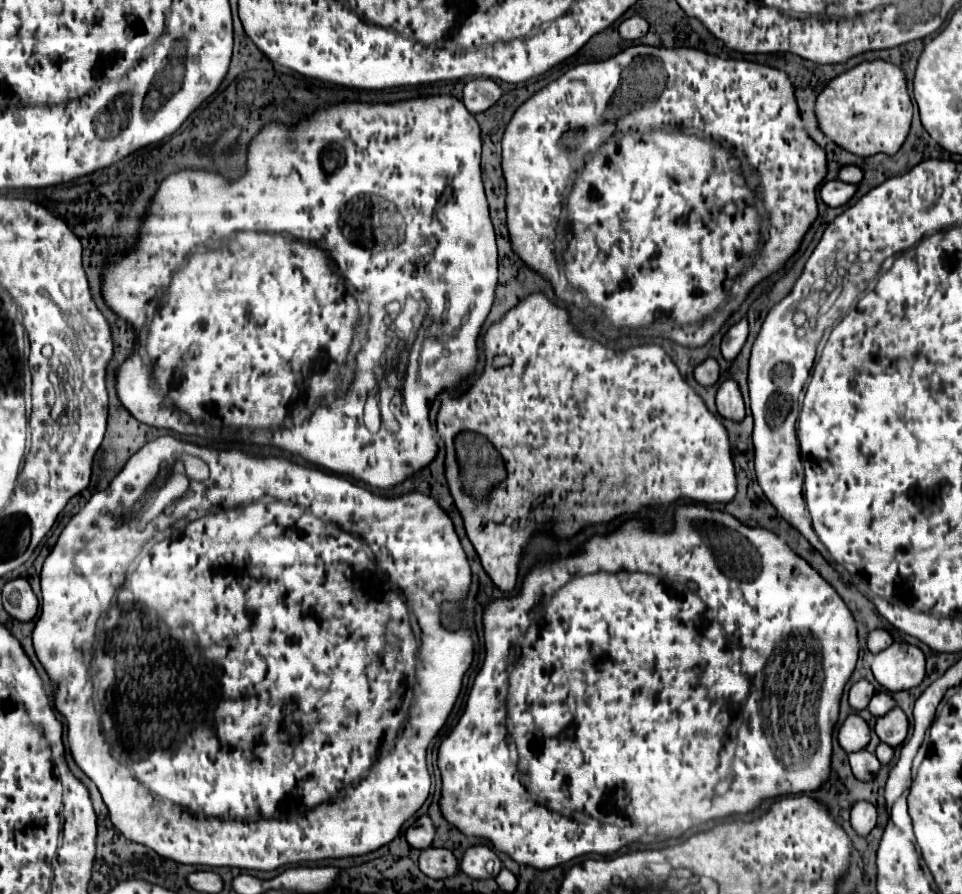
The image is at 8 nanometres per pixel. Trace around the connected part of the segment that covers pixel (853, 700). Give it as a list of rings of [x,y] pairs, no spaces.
[[[862,678],[862,680],[858,680],[858,682],[852,684],[852,688],[848,692],[848,702],[850,702],[850,706],[854,710],[860,712],[860,710],[864,710],[868,706],[872,694],[874,694],[874,686],[868,680]]]

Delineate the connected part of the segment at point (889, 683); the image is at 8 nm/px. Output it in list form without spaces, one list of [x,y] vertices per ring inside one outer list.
[[[894,642],[872,660],[872,674],[888,692],[910,690],[924,680],[924,654],[908,642]]]

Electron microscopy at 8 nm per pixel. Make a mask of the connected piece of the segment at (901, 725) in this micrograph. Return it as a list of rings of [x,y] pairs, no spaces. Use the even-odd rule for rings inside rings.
[[[892,708],[886,716],[876,718],[874,730],[882,742],[888,742],[888,746],[896,748],[904,742],[908,734],[908,718],[902,708]]]

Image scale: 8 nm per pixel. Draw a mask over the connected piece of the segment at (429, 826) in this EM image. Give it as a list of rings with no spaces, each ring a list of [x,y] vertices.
[[[428,814],[420,816],[408,830],[406,830],[406,840],[410,846],[418,848],[418,850],[424,850],[424,848],[430,848],[432,842],[434,842],[434,836],[436,836],[436,830],[434,830],[434,824],[430,820]]]

